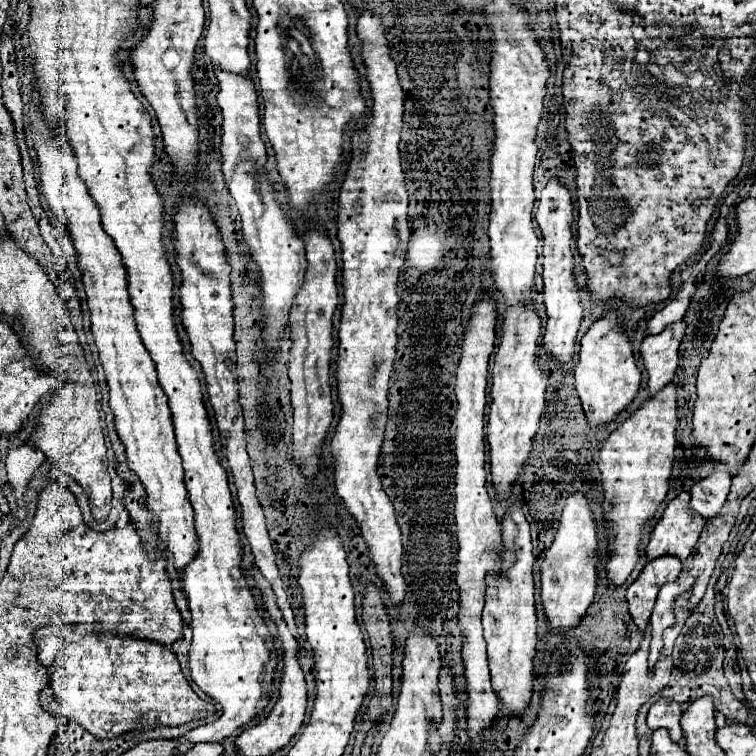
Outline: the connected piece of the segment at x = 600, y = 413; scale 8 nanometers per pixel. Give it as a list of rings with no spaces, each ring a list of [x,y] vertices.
[[[616,310],[606,312],[606,316],[592,322],[588,332],[580,340],[578,362],[574,368],[576,390],[582,400],[582,408],[592,424],[606,424],[620,410],[624,410],[636,396],[640,388],[640,370],[632,352],[632,342],[626,334],[624,322]]]

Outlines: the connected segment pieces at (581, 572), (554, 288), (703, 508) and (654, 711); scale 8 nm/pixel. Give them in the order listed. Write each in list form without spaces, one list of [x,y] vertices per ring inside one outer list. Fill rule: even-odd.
[[[576,490],[566,498],[566,506],[562,510],[560,528],[556,538],[540,566],[542,572],[542,604],[550,622],[550,630],[566,630],[576,626],[578,620],[586,614],[592,604],[594,592],[598,588],[598,562],[600,562],[600,538],[596,530],[596,520],[590,510],[590,502],[586,492]]]
[[[552,176],[542,190],[538,208],[536,208],[536,222],[542,230],[542,254],[544,254],[544,304],[546,304],[546,332],[544,332],[544,348],[552,354],[554,360],[566,366],[570,356],[574,354],[574,340],[582,320],[582,288],[576,284],[574,274],[574,254],[572,254],[572,222],[574,222],[574,206],[568,186],[558,178]]]
[[[716,466],[716,470],[708,478],[694,482],[690,490],[690,496],[692,496],[690,508],[706,520],[718,516],[730,492],[730,478],[732,476],[724,466]]]
[[[658,700],[648,710],[648,726],[652,730],[666,728],[670,732],[670,738],[674,742],[680,742],[680,738],[682,738],[682,728],[678,724],[680,716],[682,716],[680,704],[670,702],[670,700]]]

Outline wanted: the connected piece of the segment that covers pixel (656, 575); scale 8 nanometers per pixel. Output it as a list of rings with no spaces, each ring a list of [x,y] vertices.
[[[660,556],[648,562],[640,572],[640,576],[628,586],[626,600],[630,606],[632,620],[640,630],[644,630],[648,624],[660,586],[678,578],[680,572],[682,572],[682,562],[678,562],[674,556]]]

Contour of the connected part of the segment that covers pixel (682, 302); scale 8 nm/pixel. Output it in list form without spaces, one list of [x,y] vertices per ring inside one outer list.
[[[682,286],[682,288],[678,290],[678,294],[676,294],[662,310],[658,310],[658,312],[650,318],[646,332],[648,332],[648,334],[658,334],[658,332],[662,332],[668,324],[682,320],[684,314],[686,314],[686,310],[688,310],[688,304],[690,304],[690,298],[694,296],[694,292],[696,292],[696,286]]]

